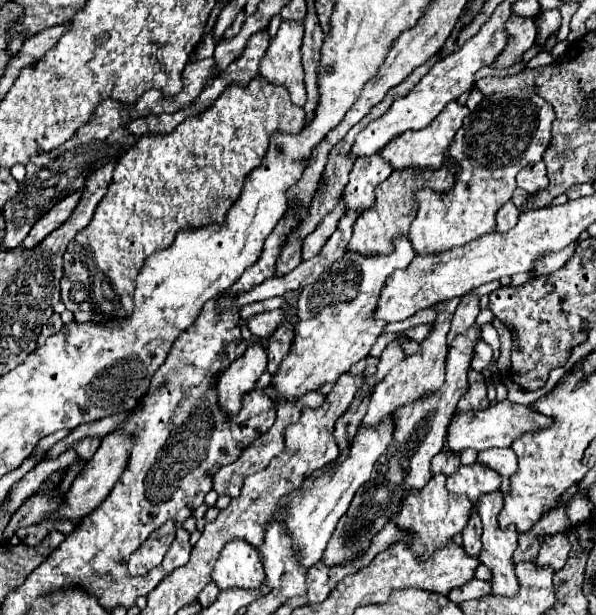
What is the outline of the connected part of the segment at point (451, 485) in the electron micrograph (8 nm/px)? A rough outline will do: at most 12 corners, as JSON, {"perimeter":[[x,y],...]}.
{"perimeter":[[480,463],[460,465],[448,477],[452,493],[468,495],[500,489],[500,475]]}

